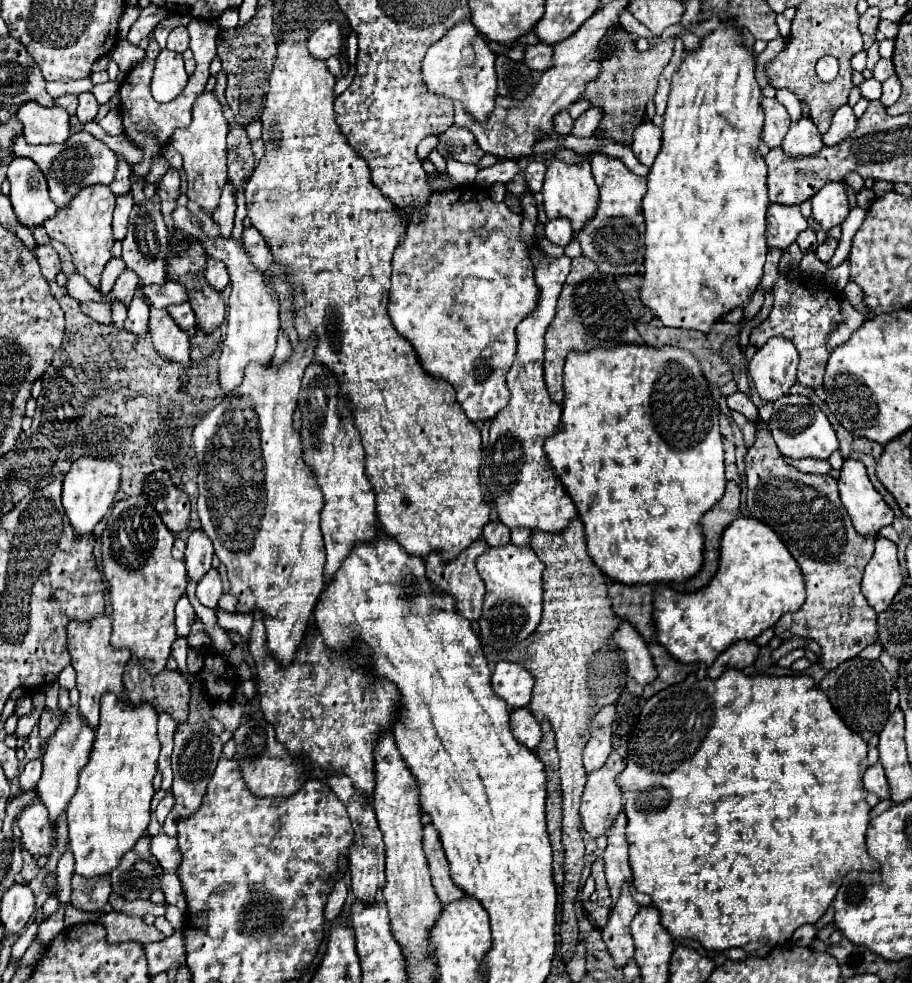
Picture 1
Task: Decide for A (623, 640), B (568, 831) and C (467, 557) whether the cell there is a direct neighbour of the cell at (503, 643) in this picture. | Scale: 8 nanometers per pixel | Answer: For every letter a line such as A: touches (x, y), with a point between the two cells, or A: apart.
A: apart
B: touches (542, 598)
C: touches (483, 582)

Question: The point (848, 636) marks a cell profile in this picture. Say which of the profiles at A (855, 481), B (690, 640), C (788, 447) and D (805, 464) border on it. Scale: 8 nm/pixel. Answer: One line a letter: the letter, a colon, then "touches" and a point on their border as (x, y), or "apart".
A: touches (849, 514)
B: touches (795, 561)
C: touches (774, 441)
D: touches (802, 471)

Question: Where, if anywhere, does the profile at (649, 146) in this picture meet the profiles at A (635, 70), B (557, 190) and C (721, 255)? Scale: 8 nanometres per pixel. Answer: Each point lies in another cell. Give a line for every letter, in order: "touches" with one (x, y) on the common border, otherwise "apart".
A: touches (633, 131)
B: apart
C: touches (660, 147)

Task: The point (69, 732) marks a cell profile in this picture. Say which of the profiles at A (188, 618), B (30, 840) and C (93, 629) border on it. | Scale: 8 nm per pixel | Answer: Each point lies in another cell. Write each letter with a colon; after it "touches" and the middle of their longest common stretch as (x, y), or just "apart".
A: apart
B: touches (47, 811)
C: touches (84, 719)

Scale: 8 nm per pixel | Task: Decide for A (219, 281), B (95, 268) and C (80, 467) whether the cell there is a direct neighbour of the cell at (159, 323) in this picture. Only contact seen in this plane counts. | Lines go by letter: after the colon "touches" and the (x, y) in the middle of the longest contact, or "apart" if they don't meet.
A: apart
B: apart
C: apart

